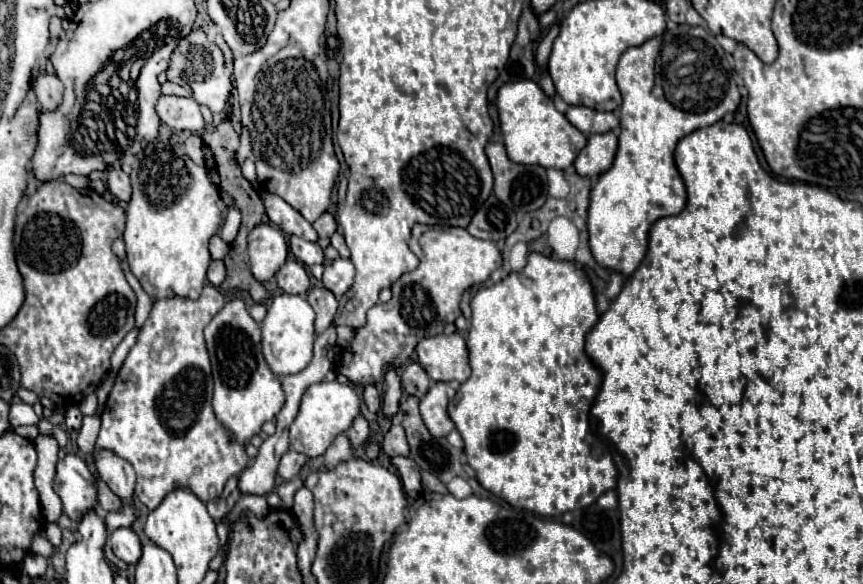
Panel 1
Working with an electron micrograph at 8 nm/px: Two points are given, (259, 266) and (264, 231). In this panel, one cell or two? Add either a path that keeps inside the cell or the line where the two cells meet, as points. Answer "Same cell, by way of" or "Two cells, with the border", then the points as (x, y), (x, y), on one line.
Same cell, by way of (263, 248)

